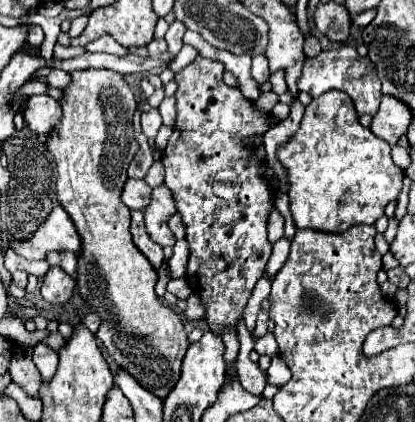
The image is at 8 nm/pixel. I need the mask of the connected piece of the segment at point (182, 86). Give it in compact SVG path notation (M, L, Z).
M196 56L182 72L176 74L176 122L168 146L162 152L162 164L166 168L164 184L172 190L178 206L178 214L186 226L186 240L190 248L190 258L186 266L186 280L196 296L206 306L206 320L212 332L222 334L226 344L226 364L238 356L238 336L236 322L240 320L244 306L252 294L254 284L264 274L266 262L272 252L272 244L266 238L266 224L270 212L276 204L276 190L264 180L262 164L254 150L256 136L264 136L270 128L278 126L272 114L266 114L254 106L238 88L226 86L222 80L222 62Z

